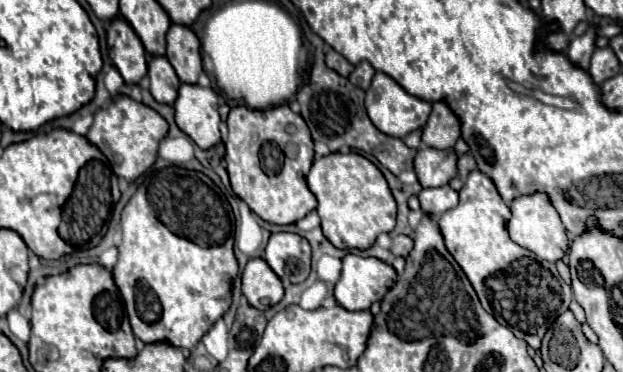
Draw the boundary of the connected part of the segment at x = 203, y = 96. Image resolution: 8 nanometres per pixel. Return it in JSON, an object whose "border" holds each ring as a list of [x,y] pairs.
{"border":[[[182,83],[174,101],[178,127],[202,149],[210,149],[220,141],[220,115],[216,103],[216,93],[198,83]]]}

